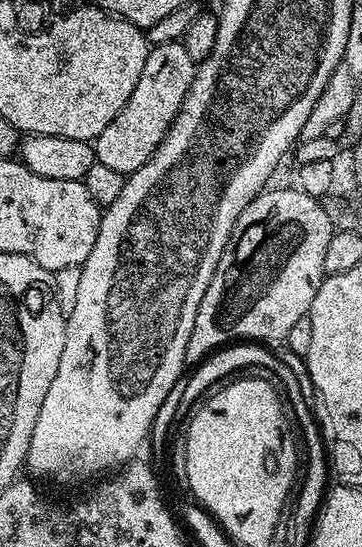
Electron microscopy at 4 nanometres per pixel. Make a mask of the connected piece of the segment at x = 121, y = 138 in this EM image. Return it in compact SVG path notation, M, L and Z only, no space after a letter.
M181 41L151 46L148 60L144 60L144 72L140 72L140 80L136 88L132 88L128 104L120 108L112 124L108 124L92 143L96 161L127 176L137 172L154 155L180 112L195 69L196 63L184 52Z

